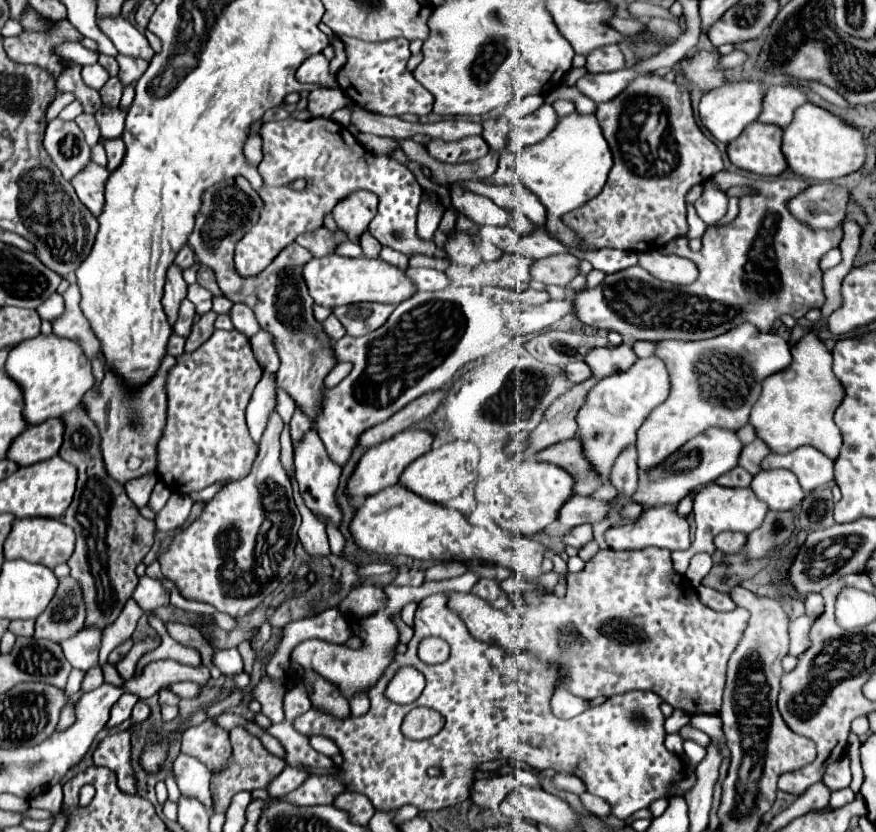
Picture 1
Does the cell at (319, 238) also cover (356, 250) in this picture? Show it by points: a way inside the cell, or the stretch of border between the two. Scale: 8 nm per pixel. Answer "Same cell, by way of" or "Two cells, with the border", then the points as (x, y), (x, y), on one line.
Two cells, with the border (335, 254), (336, 249), (342, 243), (345, 243), (349, 240)

